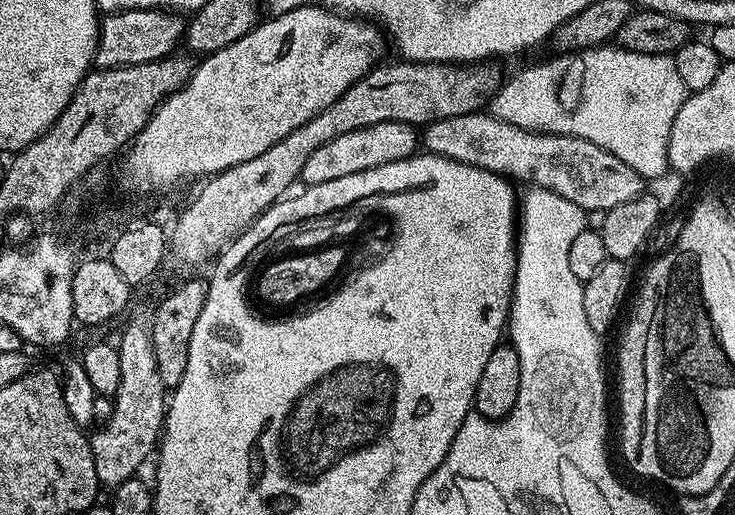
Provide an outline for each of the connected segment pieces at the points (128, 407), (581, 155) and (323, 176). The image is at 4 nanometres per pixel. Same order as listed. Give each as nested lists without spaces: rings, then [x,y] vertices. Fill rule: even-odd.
[[[151,315],[129,318],[124,333],[121,334],[120,340],[118,339],[118,366],[122,366],[122,382],[118,384],[118,390],[113,399],[113,414],[110,415],[108,421],[101,423],[90,436],[94,454],[94,474],[98,474],[98,482],[108,490],[116,489],[120,484],[135,477],[140,472],[139,468],[147,462],[148,455],[151,452],[153,455],[160,443],[166,411],[166,389],[156,366]]]
[[[484,110],[454,118],[442,118],[432,124],[423,125],[422,148],[425,153],[433,156],[445,156],[454,162],[490,170],[499,176],[511,178],[513,181],[532,180],[528,182],[535,187],[556,192],[562,198],[574,202],[574,206],[583,208],[585,213],[590,210],[608,212],[614,206],[622,206],[622,202],[630,202],[638,198],[645,191],[645,177],[630,166],[626,166],[622,158],[614,158],[614,154],[594,146],[594,142],[586,142],[582,138],[573,136],[551,136],[545,132],[531,132],[529,128],[519,128],[510,122],[499,120],[497,116]]]
[[[378,122],[378,126],[362,126],[362,130],[350,130],[330,138],[306,158],[300,171],[299,183],[304,186],[334,182],[334,178],[347,178],[349,174],[362,174],[362,170],[374,170],[390,162],[398,162],[418,152],[418,132],[413,125],[402,122]]]

